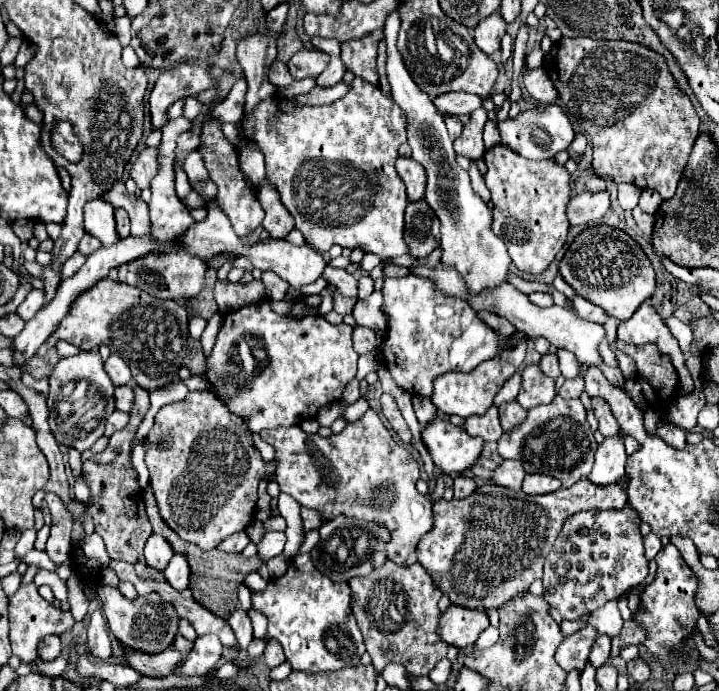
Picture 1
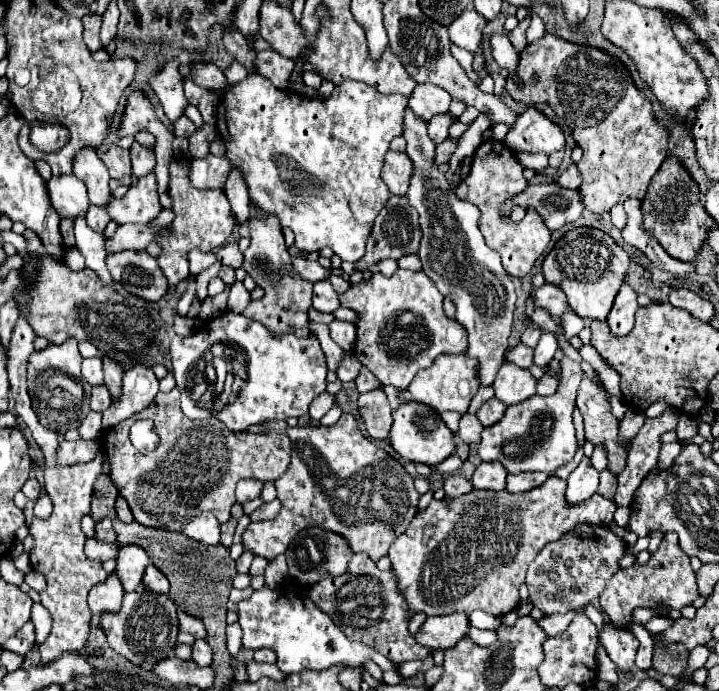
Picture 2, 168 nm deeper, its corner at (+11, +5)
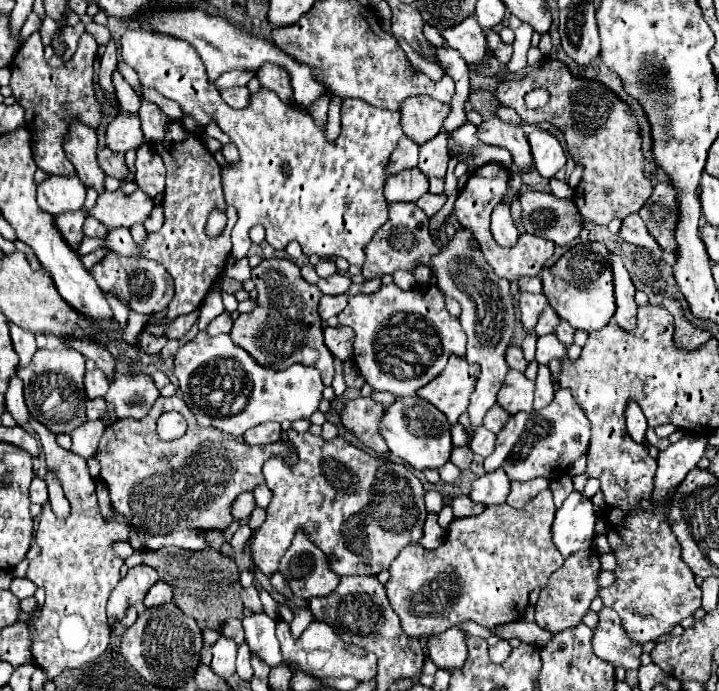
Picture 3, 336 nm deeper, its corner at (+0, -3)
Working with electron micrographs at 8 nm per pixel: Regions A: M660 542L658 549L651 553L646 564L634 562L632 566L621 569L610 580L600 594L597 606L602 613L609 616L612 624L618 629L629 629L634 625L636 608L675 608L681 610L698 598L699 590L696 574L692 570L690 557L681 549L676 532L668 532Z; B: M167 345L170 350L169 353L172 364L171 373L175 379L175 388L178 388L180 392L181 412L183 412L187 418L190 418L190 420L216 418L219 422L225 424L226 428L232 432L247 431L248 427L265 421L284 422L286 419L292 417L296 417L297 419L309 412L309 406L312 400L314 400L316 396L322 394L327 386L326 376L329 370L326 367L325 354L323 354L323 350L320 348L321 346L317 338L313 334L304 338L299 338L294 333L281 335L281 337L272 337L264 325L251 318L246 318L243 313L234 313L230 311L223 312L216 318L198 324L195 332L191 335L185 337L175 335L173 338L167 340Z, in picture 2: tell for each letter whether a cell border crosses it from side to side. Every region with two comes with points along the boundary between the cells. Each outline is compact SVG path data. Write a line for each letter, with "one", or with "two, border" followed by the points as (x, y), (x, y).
A: one
B: one

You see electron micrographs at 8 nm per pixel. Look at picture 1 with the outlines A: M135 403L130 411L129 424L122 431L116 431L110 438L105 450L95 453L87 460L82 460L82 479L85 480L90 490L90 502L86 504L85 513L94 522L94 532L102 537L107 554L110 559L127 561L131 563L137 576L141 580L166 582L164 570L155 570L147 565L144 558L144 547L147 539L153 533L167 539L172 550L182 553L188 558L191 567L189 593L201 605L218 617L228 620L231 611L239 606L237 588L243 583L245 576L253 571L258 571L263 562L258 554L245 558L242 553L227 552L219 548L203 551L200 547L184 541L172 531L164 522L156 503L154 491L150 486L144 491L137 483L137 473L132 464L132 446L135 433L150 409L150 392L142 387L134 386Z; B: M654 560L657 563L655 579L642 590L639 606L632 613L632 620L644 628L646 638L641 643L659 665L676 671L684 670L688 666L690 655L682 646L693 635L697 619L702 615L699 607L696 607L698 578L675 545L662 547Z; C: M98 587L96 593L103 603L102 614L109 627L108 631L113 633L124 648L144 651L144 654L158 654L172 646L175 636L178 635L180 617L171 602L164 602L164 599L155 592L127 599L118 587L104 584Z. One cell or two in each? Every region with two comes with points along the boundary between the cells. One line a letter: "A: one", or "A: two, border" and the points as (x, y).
A: two, border (144, 491), (142, 493), (143, 505), (153, 532)
B: one
C: one

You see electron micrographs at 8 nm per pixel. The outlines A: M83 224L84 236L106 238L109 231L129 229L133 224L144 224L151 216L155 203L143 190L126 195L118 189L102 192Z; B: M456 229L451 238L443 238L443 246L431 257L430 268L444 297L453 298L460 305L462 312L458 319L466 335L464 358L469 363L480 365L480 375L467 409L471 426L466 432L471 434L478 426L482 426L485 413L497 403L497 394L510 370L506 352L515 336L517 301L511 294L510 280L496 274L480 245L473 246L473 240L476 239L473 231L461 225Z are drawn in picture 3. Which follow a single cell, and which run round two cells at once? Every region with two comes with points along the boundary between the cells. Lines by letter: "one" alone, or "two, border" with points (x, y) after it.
A: two, border (88, 214), (96, 217), (109, 230)
B: one

